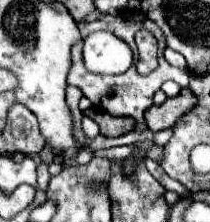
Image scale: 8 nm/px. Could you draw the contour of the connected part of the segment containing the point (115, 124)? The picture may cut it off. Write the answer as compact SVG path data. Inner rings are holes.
M90 108L84 112L84 115L92 117L98 127L100 127L100 133L104 137L120 137L128 131L134 129L134 119L132 117L114 117L114 115L108 115L108 113L102 113L102 111Z

